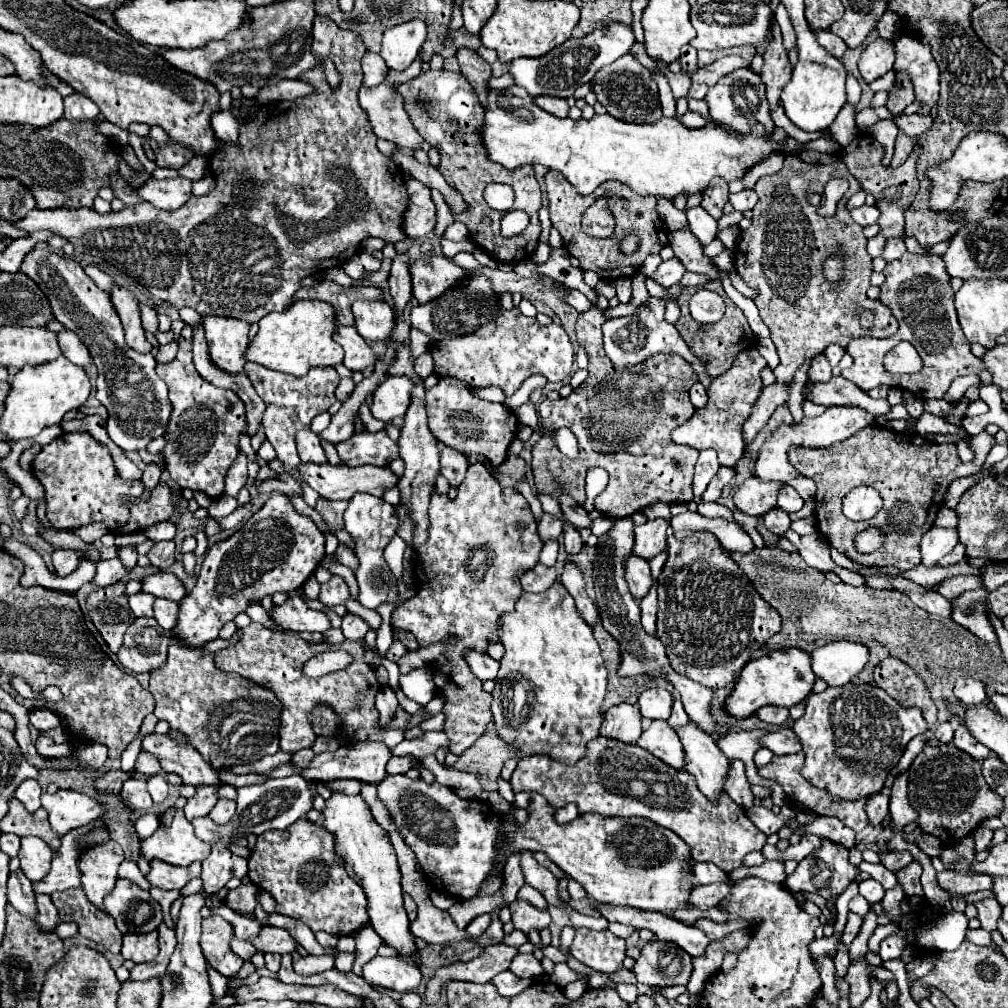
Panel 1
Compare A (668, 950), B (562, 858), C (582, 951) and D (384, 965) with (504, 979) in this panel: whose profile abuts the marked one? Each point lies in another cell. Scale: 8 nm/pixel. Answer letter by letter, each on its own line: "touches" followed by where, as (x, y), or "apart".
A: apart
B: apart
C: apart
D: apart

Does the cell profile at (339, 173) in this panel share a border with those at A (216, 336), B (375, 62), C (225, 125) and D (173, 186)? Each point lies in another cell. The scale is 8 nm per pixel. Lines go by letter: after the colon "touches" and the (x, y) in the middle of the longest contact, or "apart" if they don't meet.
A: touches (228, 316)
B: touches (361, 68)
C: touches (230, 141)
D: touches (166, 210)

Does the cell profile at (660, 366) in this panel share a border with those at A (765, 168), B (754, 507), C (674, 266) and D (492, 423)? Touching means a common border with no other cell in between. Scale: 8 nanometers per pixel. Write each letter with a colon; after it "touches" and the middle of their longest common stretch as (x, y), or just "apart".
A: apart
B: apart
C: apart
D: apart

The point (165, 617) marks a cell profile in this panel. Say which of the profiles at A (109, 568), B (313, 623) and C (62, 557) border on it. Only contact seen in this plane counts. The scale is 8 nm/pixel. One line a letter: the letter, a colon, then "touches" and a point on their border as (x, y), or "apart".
A: apart
B: apart
C: apart

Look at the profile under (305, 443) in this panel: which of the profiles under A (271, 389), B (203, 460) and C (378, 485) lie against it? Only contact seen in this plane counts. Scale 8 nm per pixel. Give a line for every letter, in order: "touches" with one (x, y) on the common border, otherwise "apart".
A: touches (295, 444)
B: apart
C: touches (314, 462)

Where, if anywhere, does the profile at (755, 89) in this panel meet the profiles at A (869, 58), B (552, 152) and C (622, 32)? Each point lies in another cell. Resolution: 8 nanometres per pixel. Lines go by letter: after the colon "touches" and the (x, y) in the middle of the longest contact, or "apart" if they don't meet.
A: apart
B: touches (749, 128)
C: apart

